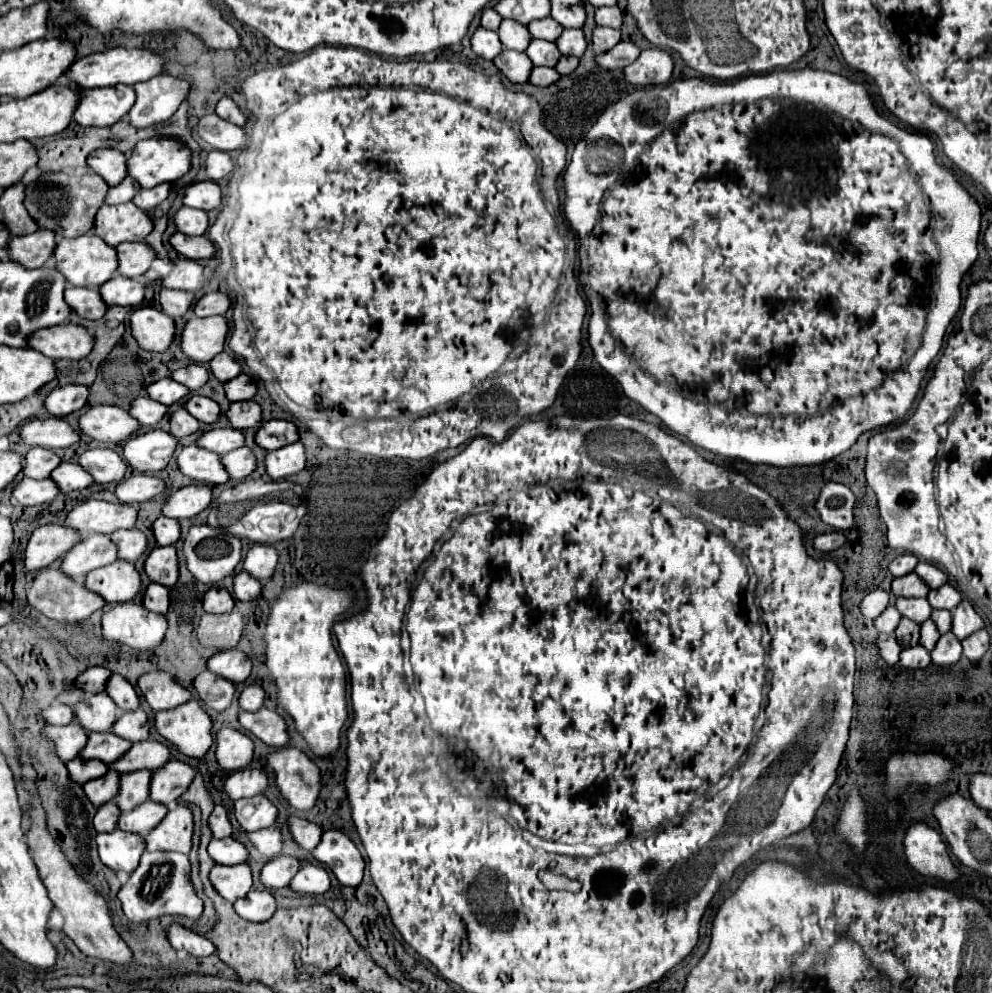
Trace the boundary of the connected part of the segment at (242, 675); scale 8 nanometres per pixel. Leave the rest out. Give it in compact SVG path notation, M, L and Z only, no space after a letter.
M240 649L220 651L208 659L208 669L234 683L244 683L252 673L252 661Z

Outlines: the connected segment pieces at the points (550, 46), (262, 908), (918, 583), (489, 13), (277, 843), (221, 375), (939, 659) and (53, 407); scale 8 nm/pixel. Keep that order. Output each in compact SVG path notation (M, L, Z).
M532 39L530 47L526 49L526 55L532 59L534 65L546 65L546 67L554 67L562 57L556 43L544 39Z
M252 889L246 897L234 903L234 909L248 921L268 921L276 911L276 899L266 889Z
M914 571L892 581L892 593L896 597L926 597L928 591L928 585Z
M488 7L486 11L482 11L482 19L480 19L480 23L482 23L482 27L484 27L484 29L498 31L498 27L500 27L500 23L502 23L502 17L498 17L498 15L496 15L496 11Z
M266 827L266 829L258 829L254 833L248 835L250 841L256 845L256 849L272 859L276 855L280 855L280 849L282 849L282 833L278 827Z
M220 353L210 361L210 371L220 381L230 381L242 373L242 365L230 353Z
M948 631L938 639L938 643L936 643L936 647L934 647L934 651L930 655L932 655L934 665L952 665L952 663L956 663L960 659L962 645L956 639L956 635L952 631Z
M66 385L54 389L46 397L46 409L54 417L66 417L74 411L80 411L88 403L90 389L86 385Z

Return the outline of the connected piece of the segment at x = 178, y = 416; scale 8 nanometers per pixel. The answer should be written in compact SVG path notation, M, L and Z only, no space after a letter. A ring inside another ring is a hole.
M178 409L176 413L170 415L170 421L168 421L168 431L174 435L174 437L186 437L186 435L192 435L200 429L200 421L194 419L186 409Z

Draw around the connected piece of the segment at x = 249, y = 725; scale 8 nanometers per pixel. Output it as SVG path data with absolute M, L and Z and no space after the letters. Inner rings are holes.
M262 707L256 713L248 713L248 711L240 711L238 715L240 725L246 731L252 731L258 739L262 739L266 745L272 747L284 747L290 741L288 729L286 729L286 721L282 715L278 715L276 711Z

